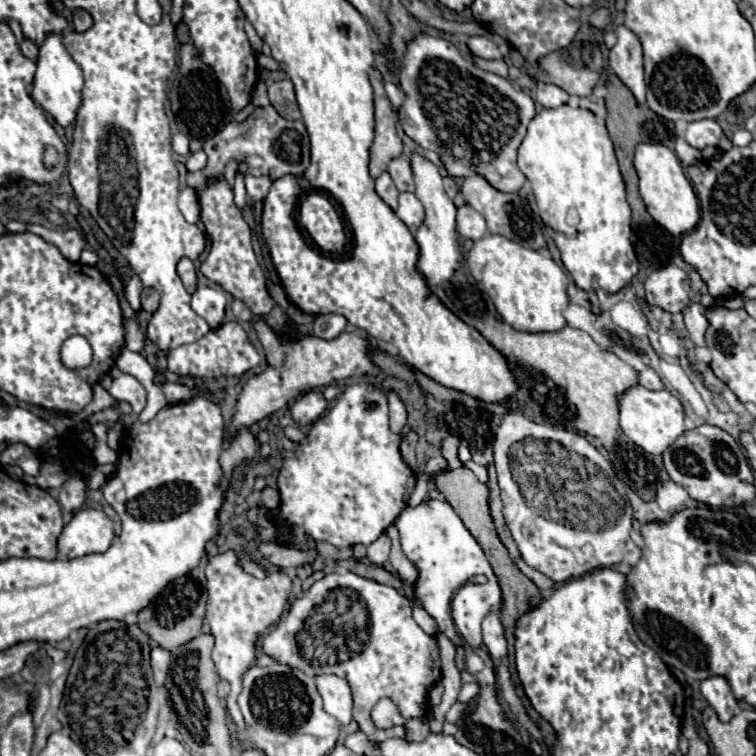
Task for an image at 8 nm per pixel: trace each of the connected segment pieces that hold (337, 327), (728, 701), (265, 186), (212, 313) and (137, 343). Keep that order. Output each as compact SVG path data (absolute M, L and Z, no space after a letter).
M321 314L313 320L313 334L323 340L337 338L347 326L347 320L339 314Z
M709 676L707 680L703 680L701 682L701 694L709 702L709 706L717 712L721 722L731 720L739 702L735 700L729 682L723 676Z
M245 174L245 188L247 188L247 196L253 200L253 202L263 201L269 188L271 188L271 180L267 176L251 176L251 174Z
M199 286L191 296L191 308L207 320L211 328L217 328L225 316L227 296L219 286Z
M127 318L125 320L125 330L127 330L127 340L125 346L131 352L141 352L143 344L145 344L145 334L139 330L139 324L135 318Z

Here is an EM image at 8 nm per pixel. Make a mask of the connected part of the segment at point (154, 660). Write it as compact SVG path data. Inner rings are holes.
M155 646L151 650L151 666L153 666L153 672L155 672L157 684L163 684L163 680L165 680L165 672L169 668L169 658L171 658L171 652L161 648L161 646Z

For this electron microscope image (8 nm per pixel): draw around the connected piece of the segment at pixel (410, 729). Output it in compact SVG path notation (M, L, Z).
M421 718L421 720L405 720L403 724L407 728L407 740L409 742L421 742L427 738L429 734L429 724L427 724L427 718Z

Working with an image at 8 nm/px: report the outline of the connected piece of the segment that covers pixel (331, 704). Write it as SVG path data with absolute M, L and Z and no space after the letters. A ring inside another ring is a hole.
M319 674L315 678L315 682L317 682L317 690L323 698L325 712L335 716L343 726L349 724L353 720L351 718L353 700L351 700L351 688L349 688L347 680L341 676L335 676L335 674Z

